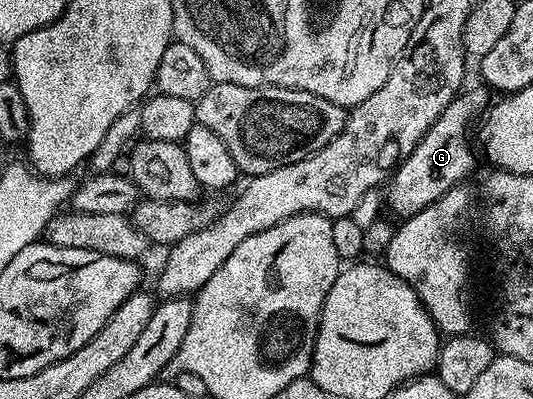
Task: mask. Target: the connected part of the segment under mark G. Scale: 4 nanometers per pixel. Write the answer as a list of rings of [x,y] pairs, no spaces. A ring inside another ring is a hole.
[[[484,86],[468,88],[457,93],[457,97],[447,106],[447,110],[443,110],[443,114],[435,118],[427,134],[423,134],[415,150],[411,150],[411,154],[404,157],[392,173],[387,184],[387,208],[390,208],[397,218],[419,214],[419,210],[441,200],[443,194],[447,194],[447,190],[458,187],[468,178],[469,171],[473,168],[473,148],[469,145],[471,129],[491,103],[490,89]]]

